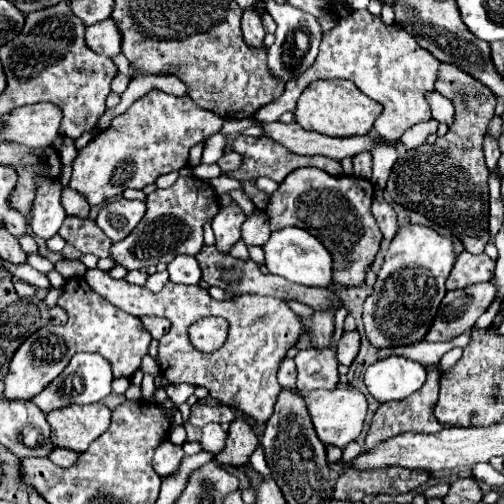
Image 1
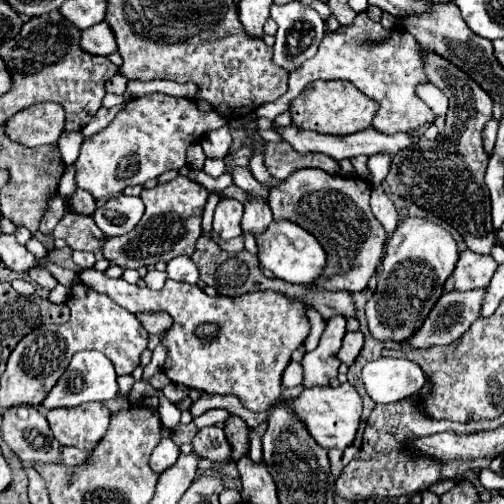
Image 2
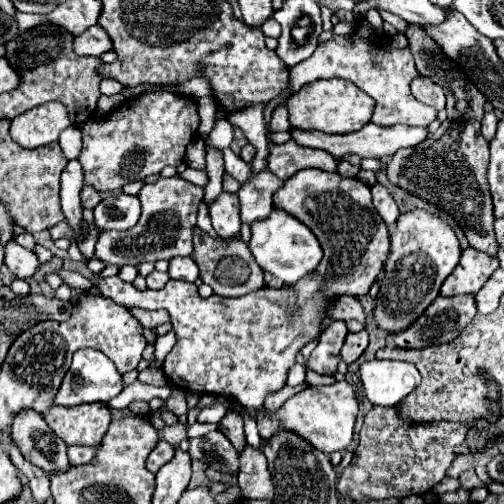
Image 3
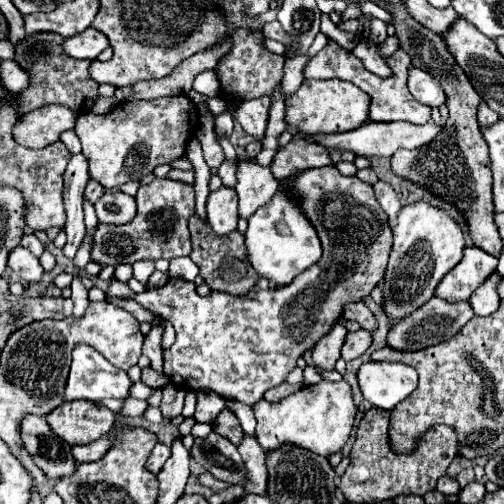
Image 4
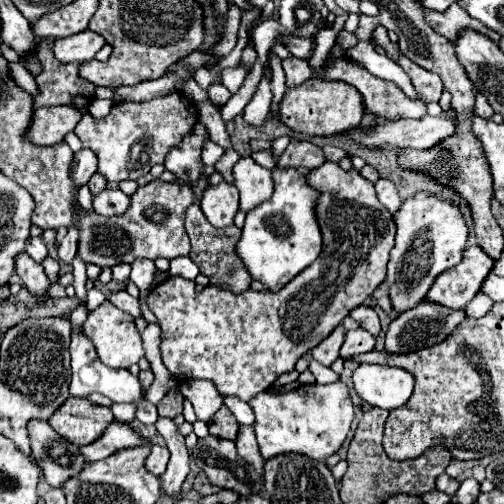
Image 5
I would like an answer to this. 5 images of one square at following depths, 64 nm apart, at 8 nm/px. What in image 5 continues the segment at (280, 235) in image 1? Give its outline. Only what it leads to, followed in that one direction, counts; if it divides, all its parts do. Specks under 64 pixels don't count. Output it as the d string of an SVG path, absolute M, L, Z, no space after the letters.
M274 168L272 178L274 194L264 204L258 204L256 210L246 214L246 224L242 228L236 254L242 258L254 280L260 280L268 290L276 292L318 258L322 250L322 236L314 214L316 190L306 184L304 174L294 168Z

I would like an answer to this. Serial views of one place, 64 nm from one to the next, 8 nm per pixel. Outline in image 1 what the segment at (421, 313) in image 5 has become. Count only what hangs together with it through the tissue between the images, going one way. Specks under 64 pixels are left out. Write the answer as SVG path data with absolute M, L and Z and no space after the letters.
M494 280L470 284L462 290L450 290L440 304L432 332L428 332L428 342L448 342L470 330L478 316L482 316L496 300L496 294L498 286Z

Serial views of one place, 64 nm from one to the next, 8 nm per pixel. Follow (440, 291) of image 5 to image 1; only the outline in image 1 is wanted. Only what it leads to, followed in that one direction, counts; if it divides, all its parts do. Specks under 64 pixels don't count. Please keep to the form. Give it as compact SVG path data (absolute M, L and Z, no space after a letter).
M464 250L454 262L454 268L446 280L446 288L454 290L454 288L476 284L476 282L492 280L494 266L496 262L490 260L486 254L470 254Z

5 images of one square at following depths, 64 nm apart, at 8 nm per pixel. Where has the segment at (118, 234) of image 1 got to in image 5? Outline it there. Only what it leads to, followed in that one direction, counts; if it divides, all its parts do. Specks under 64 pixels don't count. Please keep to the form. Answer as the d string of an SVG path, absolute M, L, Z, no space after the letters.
M106 188L104 192L100 192L100 196L94 196L94 210L100 216L122 216L126 214L130 204L130 196L126 196L122 190L118 188Z

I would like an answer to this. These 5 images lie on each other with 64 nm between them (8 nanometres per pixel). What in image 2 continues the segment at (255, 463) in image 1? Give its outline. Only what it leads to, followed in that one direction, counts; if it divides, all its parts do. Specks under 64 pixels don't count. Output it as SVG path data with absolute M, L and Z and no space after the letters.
M256 430L250 432L250 454L248 454L248 456L250 456L256 464L262 462L262 442L260 442Z

